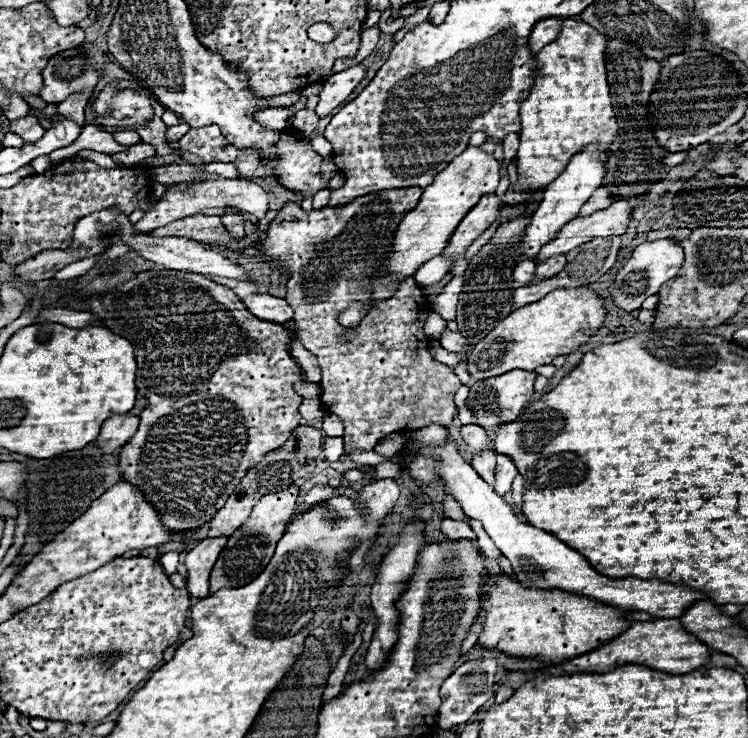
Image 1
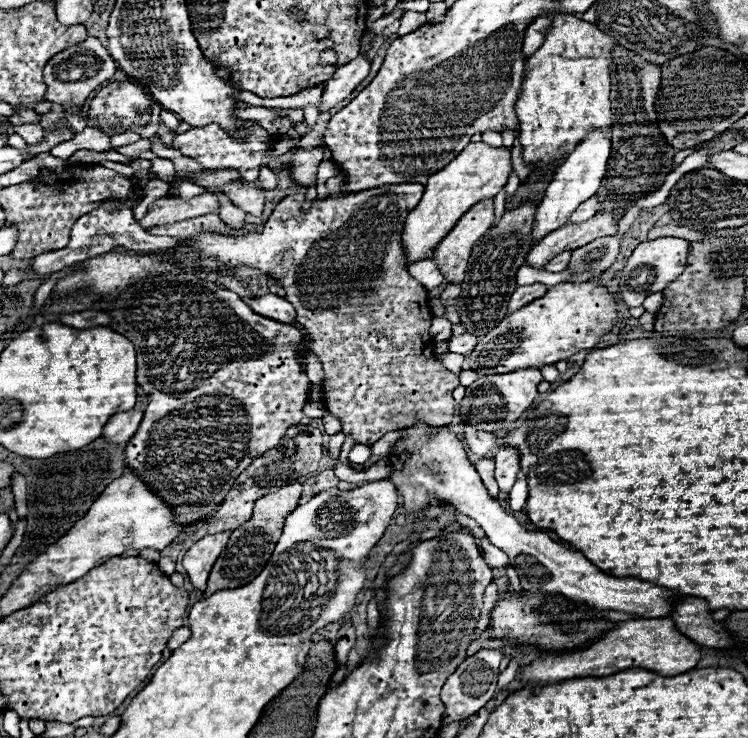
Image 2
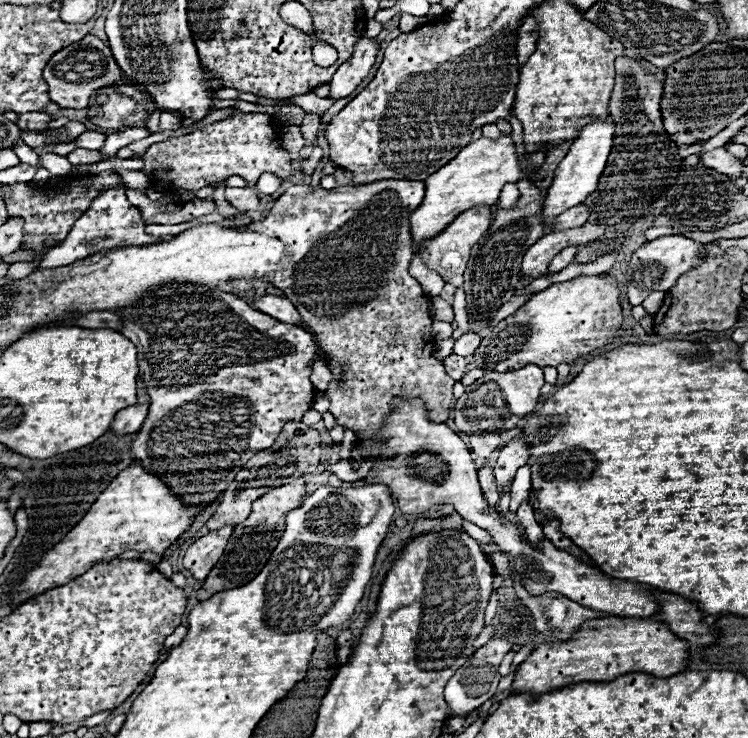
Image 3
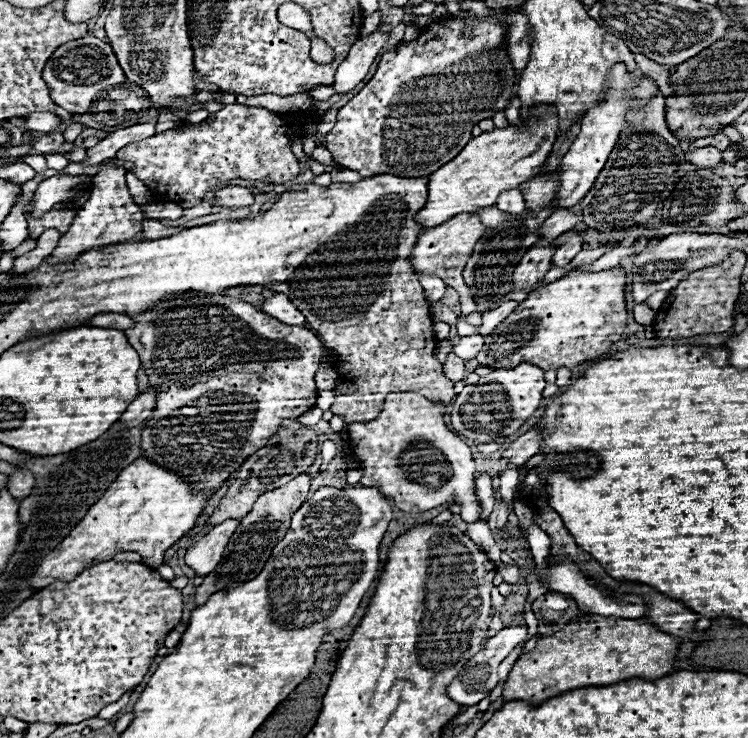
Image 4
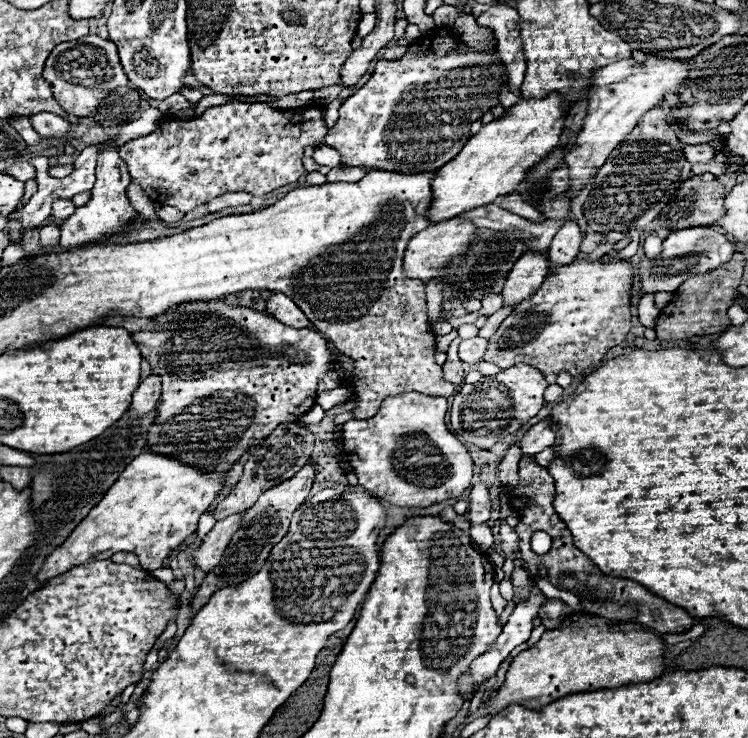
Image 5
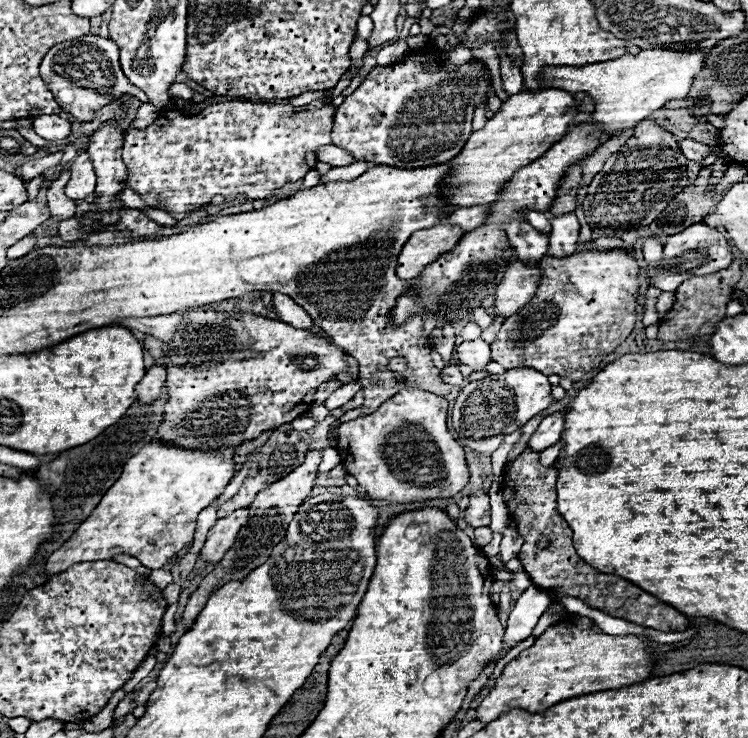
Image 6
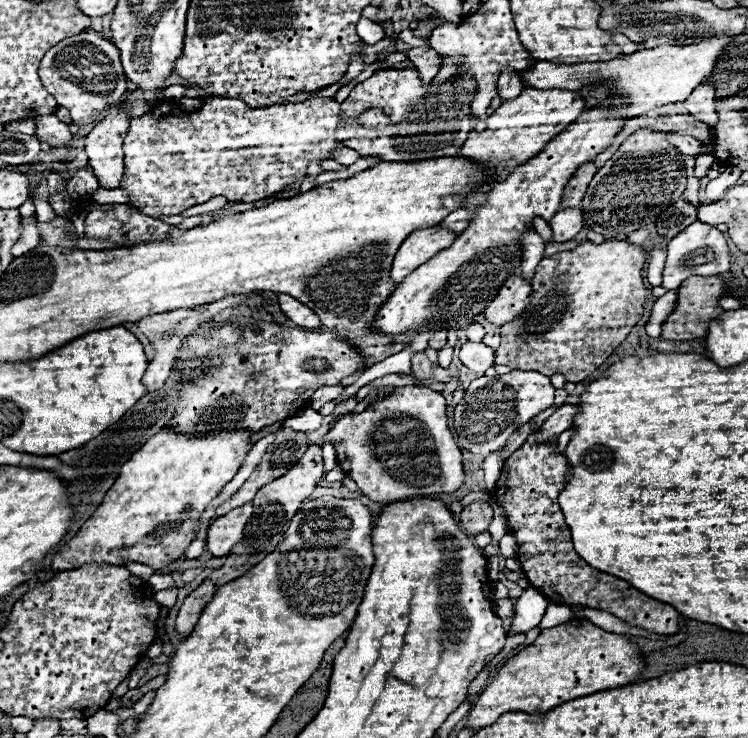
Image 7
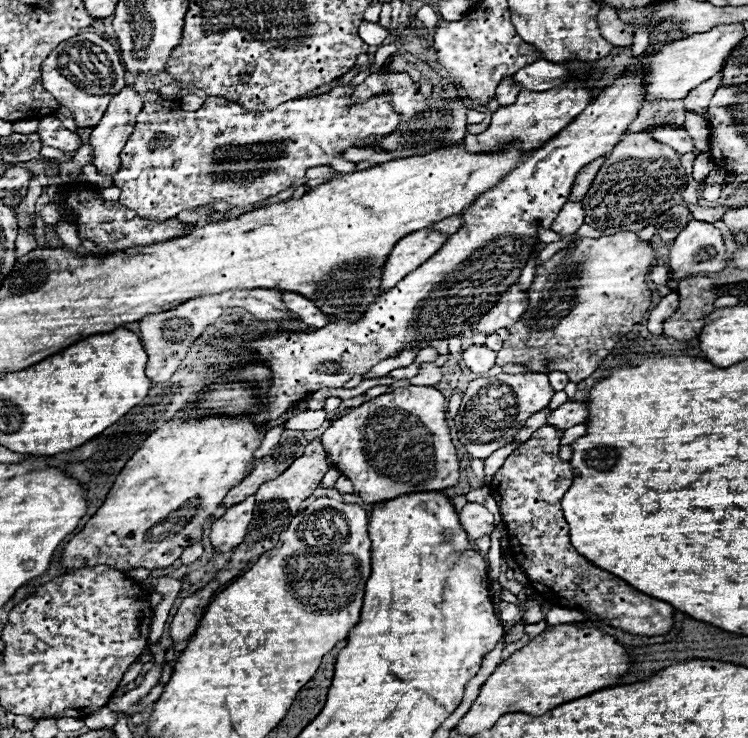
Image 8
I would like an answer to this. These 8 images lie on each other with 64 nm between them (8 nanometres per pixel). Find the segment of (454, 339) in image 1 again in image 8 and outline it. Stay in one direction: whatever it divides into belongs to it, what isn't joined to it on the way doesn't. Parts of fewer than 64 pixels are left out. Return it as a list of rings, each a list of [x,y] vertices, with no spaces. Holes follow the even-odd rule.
[[[472,344],[462,350],[462,358],[464,358],[464,364],[468,366],[468,370],[472,370],[478,376],[486,376],[486,372],[494,366],[496,352],[486,346]]]

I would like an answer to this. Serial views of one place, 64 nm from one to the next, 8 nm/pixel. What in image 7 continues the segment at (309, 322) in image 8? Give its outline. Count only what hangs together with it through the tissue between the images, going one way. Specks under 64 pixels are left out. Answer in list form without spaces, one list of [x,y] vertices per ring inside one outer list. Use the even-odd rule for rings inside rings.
[[[278,294],[278,306],[290,322],[302,328],[320,328],[320,320],[316,318],[316,314],[312,314],[312,310],[308,310],[302,302],[296,302],[288,294]]]

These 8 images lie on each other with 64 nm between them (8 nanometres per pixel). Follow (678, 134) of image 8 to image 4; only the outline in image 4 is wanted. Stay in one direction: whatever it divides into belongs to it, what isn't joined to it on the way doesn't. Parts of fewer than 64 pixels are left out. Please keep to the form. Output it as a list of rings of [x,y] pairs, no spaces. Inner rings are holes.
[[[708,146],[708,148],[698,148],[698,150],[694,150],[694,152],[688,152],[688,156],[690,156],[690,162],[692,162],[692,164],[704,166],[704,168],[716,168],[718,164],[724,162],[724,160],[722,160],[722,150],[712,148],[712,146]]]

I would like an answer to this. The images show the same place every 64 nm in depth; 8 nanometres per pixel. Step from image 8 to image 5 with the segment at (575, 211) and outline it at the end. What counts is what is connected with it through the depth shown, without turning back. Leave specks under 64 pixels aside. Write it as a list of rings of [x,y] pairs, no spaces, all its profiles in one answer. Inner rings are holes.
[[[566,222],[550,244],[550,262],[552,264],[570,264],[580,252],[582,232],[576,222]]]

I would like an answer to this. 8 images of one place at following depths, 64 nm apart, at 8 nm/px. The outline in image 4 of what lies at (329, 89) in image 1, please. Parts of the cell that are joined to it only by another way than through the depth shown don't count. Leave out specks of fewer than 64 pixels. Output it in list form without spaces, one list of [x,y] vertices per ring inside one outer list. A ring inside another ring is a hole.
[[[380,24],[378,32],[354,42],[348,58],[338,66],[338,70],[334,74],[332,86],[334,86],[336,94],[348,94],[350,90],[356,88],[356,84],[360,84],[364,80],[374,58],[378,56],[378,52],[382,50],[382,46],[388,40],[388,32],[382,32],[384,28],[386,28],[386,24]]]

